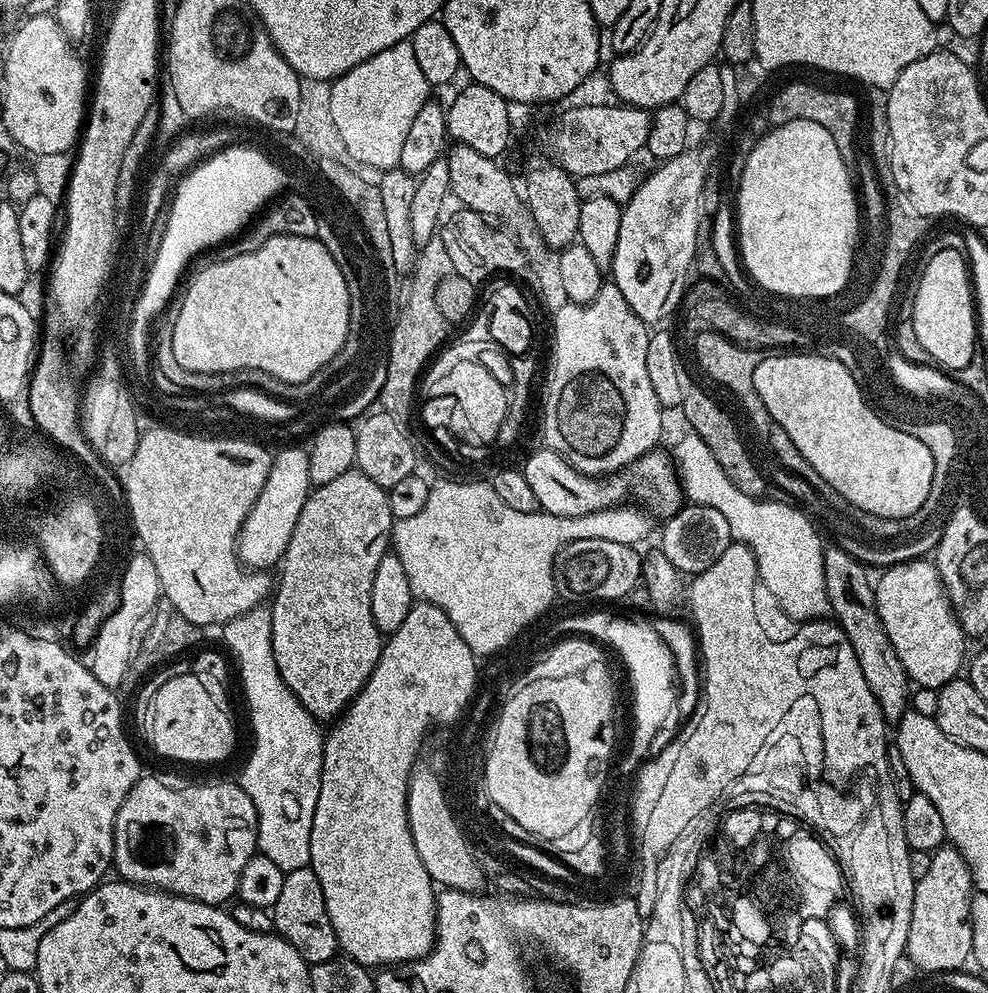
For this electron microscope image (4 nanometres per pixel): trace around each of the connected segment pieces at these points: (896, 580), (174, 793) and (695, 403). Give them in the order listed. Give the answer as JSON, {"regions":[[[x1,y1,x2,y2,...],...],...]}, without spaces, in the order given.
{"regions":[[[928,558,903,560,892,567,885,567,879,574,880,580,878,576,874,584,878,618,886,634,890,634,890,642,909,681,922,688,938,690,946,682,957,679,966,664,966,637,956,621,935,563]],[[144,774,141,775,140,781,130,790,130,794,126,794,126,802,122,802,122,806,118,810,115,826,114,854,112,855,114,872,119,879,127,880,129,884,138,884,146,888,167,892,174,896,185,896,198,902,224,906,227,905,226,902,231,896,235,897,237,895,240,879,242,878,242,870,246,870,246,866,252,861,252,857,257,855,257,830,258,814,254,810,254,802,250,802,250,794,246,794,246,790,242,790,239,783,192,784,189,788,171,788,170,785,163,784,158,777]],[[689,378,684,384,686,390,686,398,682,405,682,413,688,419,691,431,698,437,702,438,702,442,706,442,706,446,710,446,710,454,714,454,714,458,718,458,718,466,722,466,722,470,726,470,726,474,734,482,734,486,738,486,738,490,742,490,742,494,750,494,757,498,763,497,764,492,764,476,760,473,758,465,752,461,752,456,748,453,748,448,744,445,744,440,740,437,740,432,736,429,736,424,732,421,732,416,711,396,708,392,703,392,696,385,696,380]]]}

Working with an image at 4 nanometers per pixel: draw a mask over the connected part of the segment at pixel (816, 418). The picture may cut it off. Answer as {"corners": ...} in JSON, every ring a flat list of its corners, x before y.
{"corners":[[768,354,760,359,752,375,754,390,758,390,758,398,762,398,762,406,766,406,770,418,790,434,790,442,798,446,798,454,814,466,817,477,824,479,833,493,868,511,870,516,904,520,925,507,934,478,934,460,925,443,888,424,876,408,872,409,860,393,861,385,840,362,815,354,788,355,792,354]]}

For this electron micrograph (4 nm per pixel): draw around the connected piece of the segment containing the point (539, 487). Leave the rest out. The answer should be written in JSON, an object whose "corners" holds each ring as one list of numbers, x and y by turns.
{"corners":[[540,446,538,450,522,464,522,471,530,490,534,490,537,505,543,511,555,516,581,516,610,508,621,503,629,492,637,505,643,506,653,517,669,518,675,515,685,503,684,485,680,482,678,465,671,455,661,450,647,452,629,464,622,474,594,477,574,470,557,452]]}

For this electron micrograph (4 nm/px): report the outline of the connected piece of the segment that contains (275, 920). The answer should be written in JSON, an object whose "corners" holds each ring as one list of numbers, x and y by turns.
{"corners":[[311,867,299,868,284,874,278,902,270,911,275,935,290,942,290,946,294,946,298,954,302,954,302,958,309,966,337,959,340,943,334,934,330,914,326,914,326,898,322,898,322,882,318,882,318,874,314,874]]}

